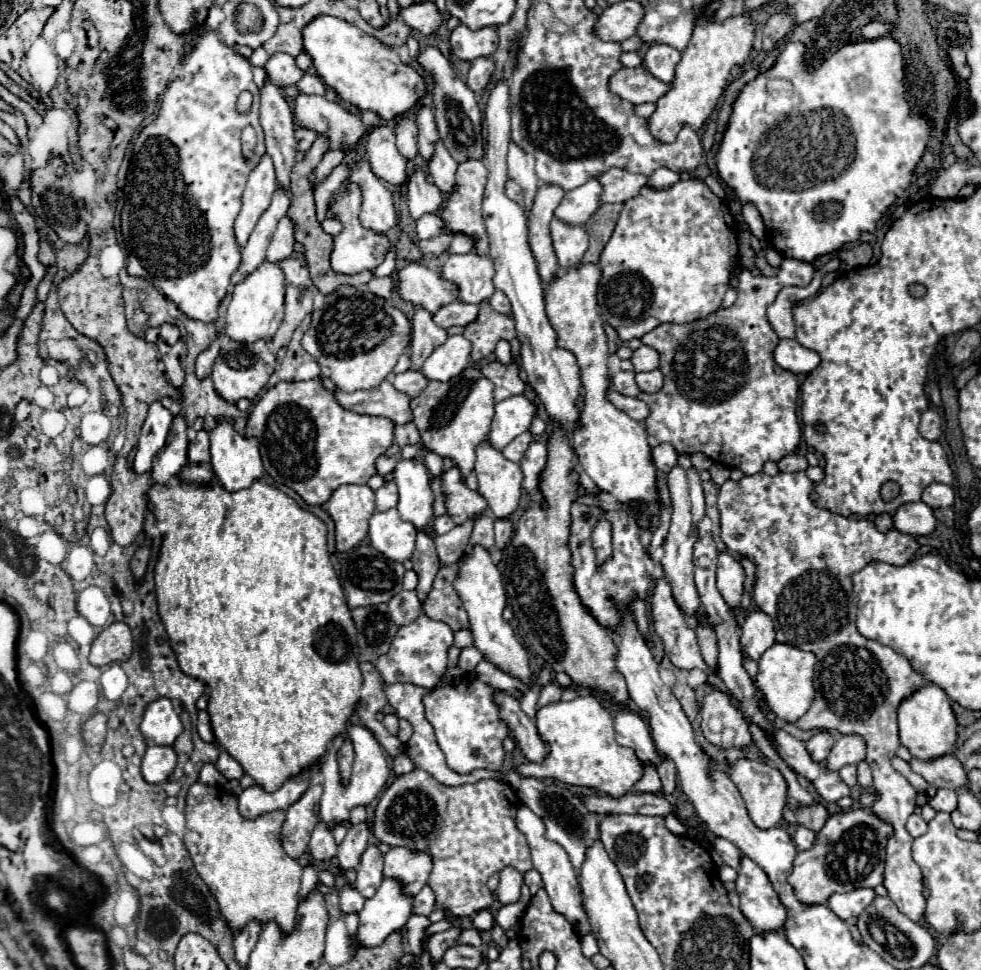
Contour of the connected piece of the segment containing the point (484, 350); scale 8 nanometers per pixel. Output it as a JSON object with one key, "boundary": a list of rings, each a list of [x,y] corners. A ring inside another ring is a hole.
{"boundary":[[[485,300],[481,304],[481,312],[479,318],[465,326],[465,334],[463,334],[471,344],[471,358],[475,362],[487,358],[493,350],[495,344],[505,338],[505,340],[513,340],[515,338],[515,322],[507,316],[501,316],[499,312],[493,312],[493,308],[489,306],[489,302]]]}

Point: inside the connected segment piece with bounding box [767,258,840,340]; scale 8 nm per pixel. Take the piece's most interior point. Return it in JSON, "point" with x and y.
{"point":[780,313]}

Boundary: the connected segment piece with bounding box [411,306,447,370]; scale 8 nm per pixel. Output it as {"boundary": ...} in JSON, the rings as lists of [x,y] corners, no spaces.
{"boundary":[[[417,306],[413,316],[413,334],[411,334],[411,362],[419,370],[421,364],[427,360],[429,352],[447,340],[447,330],[437,326],[433,314]]]}

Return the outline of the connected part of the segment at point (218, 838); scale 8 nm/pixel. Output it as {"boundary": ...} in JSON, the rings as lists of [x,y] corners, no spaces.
{"boundary":[[[197,780],[185,798],[185,846],[195,862],[195,870],[215,894],[229,926],[239,932],[249,920],[277,920],[285,932],[295,924],[301,866],[287,856],[281,846],[281,826],[285,810],[273,810],[255,820],[243,818],[237,796],[219,786]]]}

